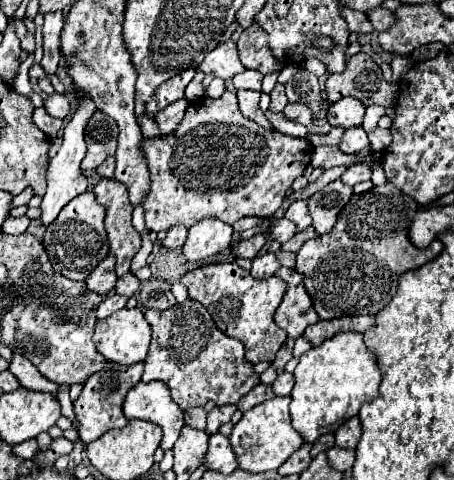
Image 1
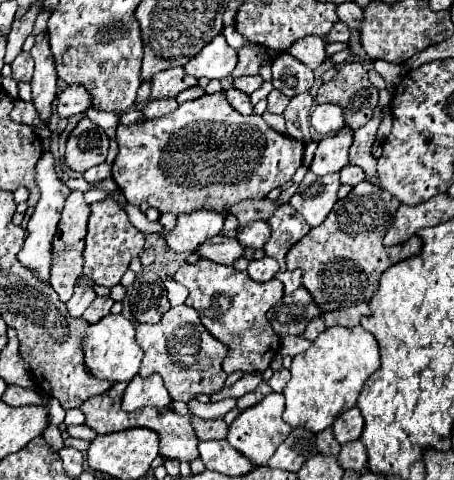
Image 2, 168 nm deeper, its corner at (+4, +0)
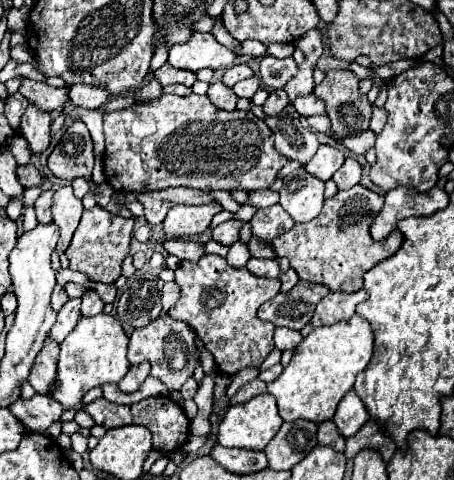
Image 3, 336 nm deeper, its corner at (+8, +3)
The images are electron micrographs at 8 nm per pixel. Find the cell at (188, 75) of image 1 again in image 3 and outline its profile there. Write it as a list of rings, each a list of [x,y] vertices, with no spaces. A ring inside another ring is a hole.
[[[168,64],[160,66],[156,72],[154,72],[154,78],[166,86],[166,84],[186,84],[186,86],[192,86],[196,82],[196,74],[190,72],[190,70],[178,70],[178,68],[172,68]]]

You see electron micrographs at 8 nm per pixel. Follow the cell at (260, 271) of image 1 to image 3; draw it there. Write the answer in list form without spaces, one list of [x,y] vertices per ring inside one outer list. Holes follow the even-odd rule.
[[[252,258],[246,266],[252,274],[256,276],[264,276],[264,278],[278,278],[280,274],[280,264],[278,264],[278,258]]]

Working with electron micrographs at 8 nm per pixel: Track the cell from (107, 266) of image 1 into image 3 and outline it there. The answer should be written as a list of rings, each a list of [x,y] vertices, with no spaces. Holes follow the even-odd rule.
[[[70,298],[62,306],[62,310],[58,312],[58,320],[52,326],[52,330],[50,330],[48,336],[52,336],[52,340],[56,344],[60,344],[70,334],[70,330],[76,326],[78,320],[80,320],[80,298]]]

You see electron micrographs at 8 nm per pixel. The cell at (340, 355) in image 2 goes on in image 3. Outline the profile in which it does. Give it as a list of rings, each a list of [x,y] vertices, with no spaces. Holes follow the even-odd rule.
[[[354,314],[350,320],[342,320],[332,326],[320,326],[312,330],[298,344],[284,372],[268,384],[268,394],[276,398],[282,420],[310,420],[314,424],[332,420],[338,402],[354,386],[356,374],[362,372],[370,362],[372,346],[374,332],[370,324],[358,314]]]

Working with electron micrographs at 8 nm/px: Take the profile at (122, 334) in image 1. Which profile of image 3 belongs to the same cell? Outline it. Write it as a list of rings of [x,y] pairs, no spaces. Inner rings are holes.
[[[98,314],[92,318],[80,318],[76,328],[66,336],[66,340],[60,344],[60,354],[58,354],[58,372],[56,372],[56,382],[50,388],[50,396],[60,402],[64,410],[82,410],[82,398],[84,394],[94,388],[102,386],[106,382],[120,382],[124,374],[130,368],[130,362],[126,358],[128,350],[128,336],[124,334],[116,318],[110,314]],[[110,330],[122,330],[120,332],[110,332]]]

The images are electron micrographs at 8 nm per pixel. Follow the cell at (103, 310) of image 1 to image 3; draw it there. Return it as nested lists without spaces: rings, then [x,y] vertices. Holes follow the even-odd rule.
[[[86,290],[82,296],[82,316],[96,316],[104,308],[104,302],[94,290]]]

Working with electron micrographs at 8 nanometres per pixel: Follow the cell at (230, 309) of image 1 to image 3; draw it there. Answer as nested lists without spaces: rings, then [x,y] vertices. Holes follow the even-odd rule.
[[[204,254],[198,262],[180,262],[176,268],[180,300],[168,310],[174,320],[188,322],[216,360],[220,374],[234,376],[248,366],[260,366],[274,350],[274,324],[256,316],[256,310],[280,292],[280,280],[254,276],[248,268],[232,268],[218,254]]]

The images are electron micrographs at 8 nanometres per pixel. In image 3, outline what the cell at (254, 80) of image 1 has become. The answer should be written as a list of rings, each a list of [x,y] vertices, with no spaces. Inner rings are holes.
[[[252,76],[252,78],[246,78],[246,80],[240,80],[232,90],[234,90],[234,94],[238,96],[238,98],[252,98],[254,94],[256,94],[256,90],[260,88],[260,80],[256,78],[256,76]]]

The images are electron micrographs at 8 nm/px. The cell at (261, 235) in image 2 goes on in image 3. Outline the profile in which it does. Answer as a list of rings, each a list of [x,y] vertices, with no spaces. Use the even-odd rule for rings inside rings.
[[[228,220],[224,224],[218,224],[216,228],[212,228],[212,240],[216,240],[218,244],[232,246],[238,240],[240,226],[242,226],[240,220]]]

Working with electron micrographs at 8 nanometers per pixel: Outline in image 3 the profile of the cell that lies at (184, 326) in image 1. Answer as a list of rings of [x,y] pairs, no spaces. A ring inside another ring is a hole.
[[[168,314],[164,318],[154,320],[146,328],[138,328],[132,332],[130,346],[128,346],[128,360],[130,364],[140,364],[142,360],[148,360],[152,364],[150,374],[160,382],[164,382],[168,390],[180,390],[182,384],[194,374],[194,368],[200,362],[194,348],[192,328],[182,320],[170,318]]]

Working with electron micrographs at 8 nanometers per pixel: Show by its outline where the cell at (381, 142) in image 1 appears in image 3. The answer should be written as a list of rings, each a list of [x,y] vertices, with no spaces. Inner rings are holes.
[[[330,70],[326,78],[314,88],[314,94],[324,100],[326,114],[330,118],[330,132],[336,142],[340,142],[346,136],[360,134],[370,128],[370,116],[372,116],[372,104],[364,94],[358,90],[358,76],[348,70]]]

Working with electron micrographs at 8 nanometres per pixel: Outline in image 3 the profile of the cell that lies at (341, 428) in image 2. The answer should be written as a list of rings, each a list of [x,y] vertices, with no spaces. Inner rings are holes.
[[[350,390],[350,392],[342,398],[342,402],[338,404],[338,410],[336,410],[336,414],[334,414],[334,424],[338,426],[338,430],[340,430],[342,436],[350,438],[350,436],[354,436],[368,420],[370,420],[370,418],[368,418],[368,410],[366,410],[364,402],[360,400],[360,396],[358,396],[354,390]]]

